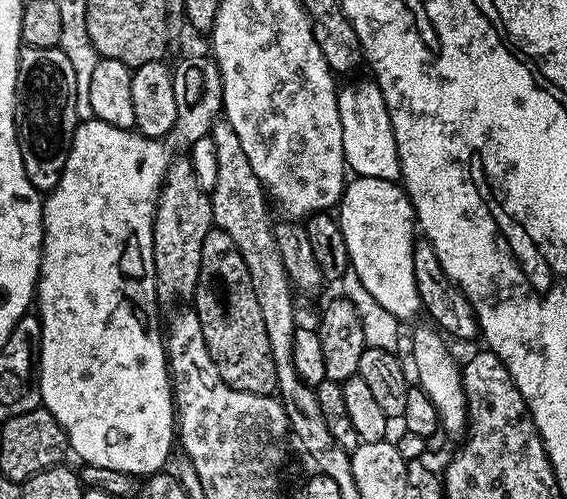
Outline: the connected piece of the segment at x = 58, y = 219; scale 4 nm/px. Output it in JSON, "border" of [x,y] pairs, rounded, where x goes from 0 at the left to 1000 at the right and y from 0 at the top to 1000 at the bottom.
{"border":[[[333,110],[328,118],[316,120],[312,134],[309,126],[303,144],[309,202],[312,204],[312,240],[300,263],[286,279],[261,279],[257,271],[250,271],[240,261],[219,263],[203,251],[189,251],[189,242],[175,242],[166,236],[148,240],[136,253],[129,269],[129,301],[118,315],[111,355],[104,355],[104,371],[97,371],[97,379],[78,393],[72,419],[72,441],[79,465],[72,485],[72,555],[65,563],[62,585],[62,623],[72,641],[72,806],[115,862],[127,910],[136,910],[143,918],[139,922],[145,930],[210,942],[236,956],[279,950],[289,938],[284,934],[298,920],[298,902],[305,892],[309,896],[305,770],[291,709],[287,655],[286,649],[284,655],[277,649],[280,601],[277,597],[277,541],[270,521],[270,445],[277,425],[277,399],[284,393],[284,373],[291,369],[291,351],[309,313],[325,305],[353,277],[367,273],[393,222],[390,148],[383,136],[383,124],[374,114],[353,118],[347,110]]]}

